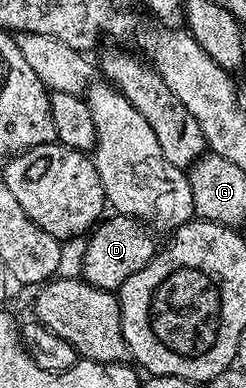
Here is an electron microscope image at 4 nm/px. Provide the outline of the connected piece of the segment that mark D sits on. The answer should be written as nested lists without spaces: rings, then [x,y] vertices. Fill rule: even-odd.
[[[112,214],[101,219],[86,240],[88,249],[84,255],[83,279],[96,288],[119,290],[130,274],[142,270],[142,266],[149,264],[156,255],[158,244],[152,241],[151,235],[153,233],[135,216]]]

